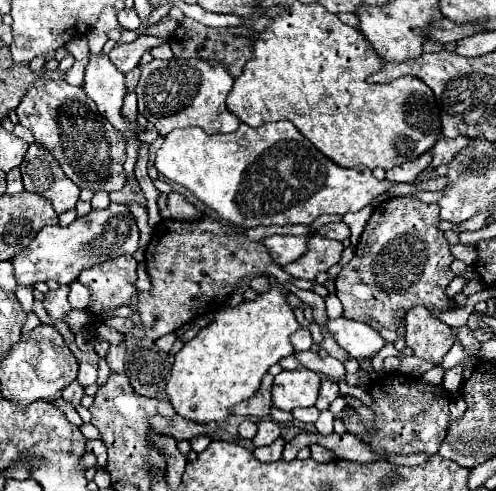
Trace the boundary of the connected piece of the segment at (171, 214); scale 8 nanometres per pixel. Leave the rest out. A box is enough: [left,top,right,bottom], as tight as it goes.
[162,192,202,222]

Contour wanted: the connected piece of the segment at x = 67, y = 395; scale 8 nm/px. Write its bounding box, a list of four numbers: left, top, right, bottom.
[62,380,84,408]

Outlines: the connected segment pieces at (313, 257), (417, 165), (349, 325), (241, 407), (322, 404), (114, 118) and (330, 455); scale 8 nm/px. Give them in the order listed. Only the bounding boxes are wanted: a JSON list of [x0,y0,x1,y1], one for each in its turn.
[[284,234,344,282],[386,152,432,182],[328,320,386,360],[234,374,272,418],[316,380,340,410],[84,56,140,138],[310,444,336,462]]

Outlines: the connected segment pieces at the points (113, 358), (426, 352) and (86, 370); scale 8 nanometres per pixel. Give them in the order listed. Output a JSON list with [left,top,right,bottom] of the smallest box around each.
[[106,344,124,374],[406,308,454,364],[78,362,98,388]]

